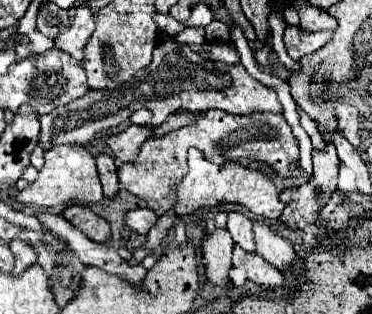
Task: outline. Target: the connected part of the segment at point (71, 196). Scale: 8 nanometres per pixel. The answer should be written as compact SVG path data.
M56 145L56 149L46 151L44 159L46 165L40 169L38 179L18 193L20 203L30 203L42 209L42 207L70 205L74 201L92 205L104 197L95 158L86 151L86 148L80 145Z

